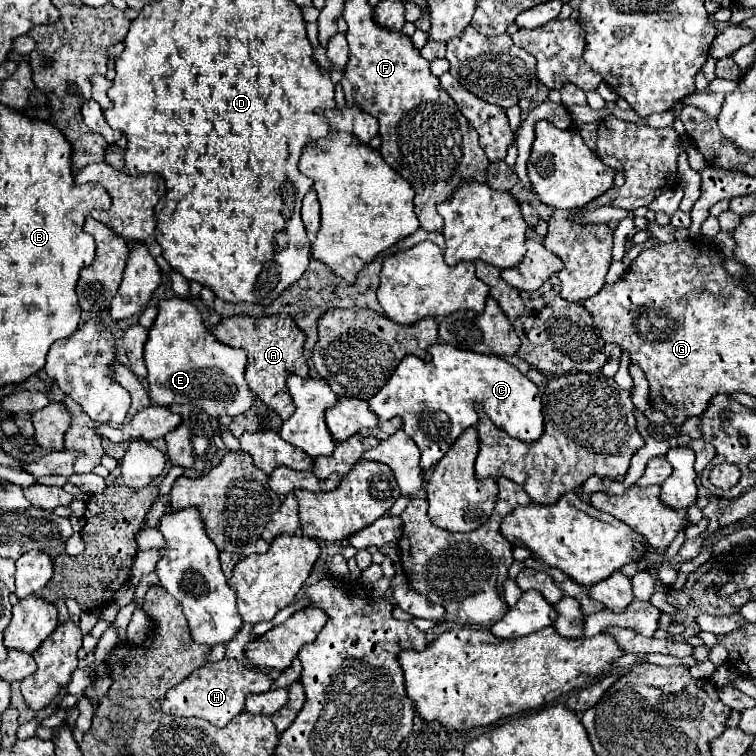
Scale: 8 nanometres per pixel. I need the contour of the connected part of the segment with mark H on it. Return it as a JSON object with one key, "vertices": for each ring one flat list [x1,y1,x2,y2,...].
{"vertices":[[224,658,216,664,206,664,194,670,176,688,170,688,162,702,162,710,172,716,194,716,208,720,214,726,226,726,234,716,238,716,244,710,244,700,248,694,268,692,270,686,272,686,272,678,268,674,256,668,248,668,240,660]]}

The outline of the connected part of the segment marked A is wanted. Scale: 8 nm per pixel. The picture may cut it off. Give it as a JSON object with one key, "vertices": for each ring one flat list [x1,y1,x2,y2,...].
{"vertices":[[276,314,276,316,266,316,266,318,252,318,252,316,232,316,232,318,222,318,214,330,214,338,222,344,234,346,234,348,244,348,248,352,248,372,246,380,252,388,252,392,268,404,274,412,278,412,284,420,292,416,294,406,292,398,286,390,286,378,288,373,293,373,302,378,309,377,309,367,302,346,304,346,304,332,296,326,296,322,290,316]]}

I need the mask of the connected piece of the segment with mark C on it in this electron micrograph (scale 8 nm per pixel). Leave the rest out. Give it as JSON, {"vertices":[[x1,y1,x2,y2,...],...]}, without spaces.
{"vertices":[[444,342,430,346,430,354,432,362,422,362,416,356,404,358,384,388,368,400,372,412,380,420,402,416,404,432,420,448,420,466,424,470,432,468,454,444,454,440,466,428,476,424,478,414,474,404,486,406,490,420,508,436,524,442,540,440,544,432,540,390,512,364,498,356,466,352]]}

